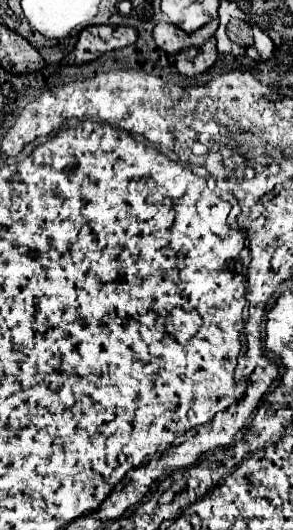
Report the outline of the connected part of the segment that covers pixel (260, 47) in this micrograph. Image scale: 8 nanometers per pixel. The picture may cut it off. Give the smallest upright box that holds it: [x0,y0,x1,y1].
[250,20,275,59]

